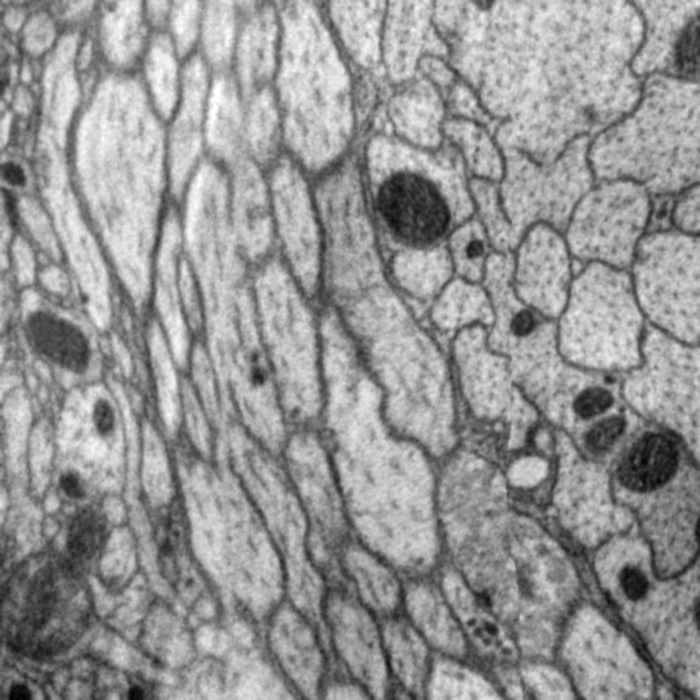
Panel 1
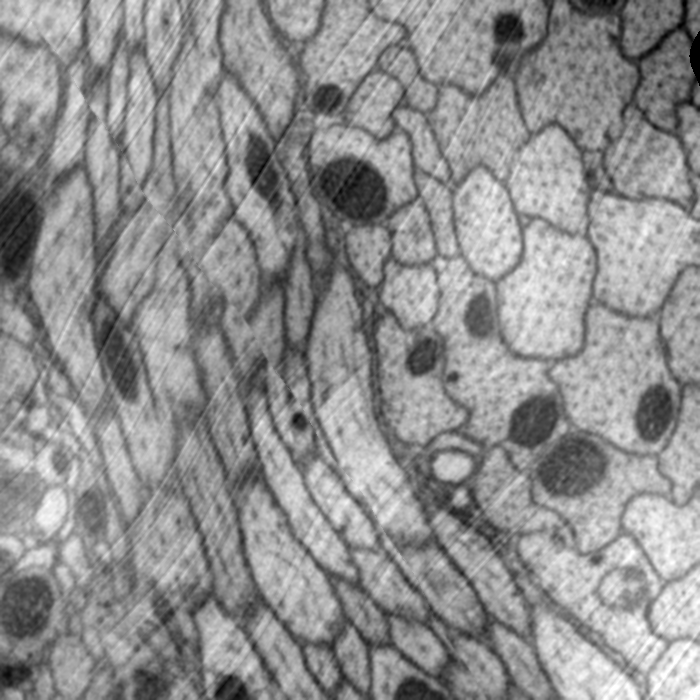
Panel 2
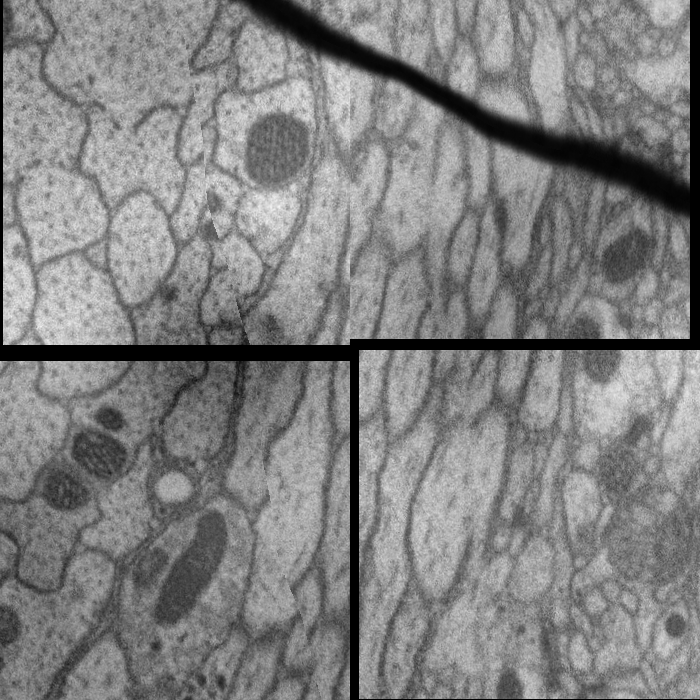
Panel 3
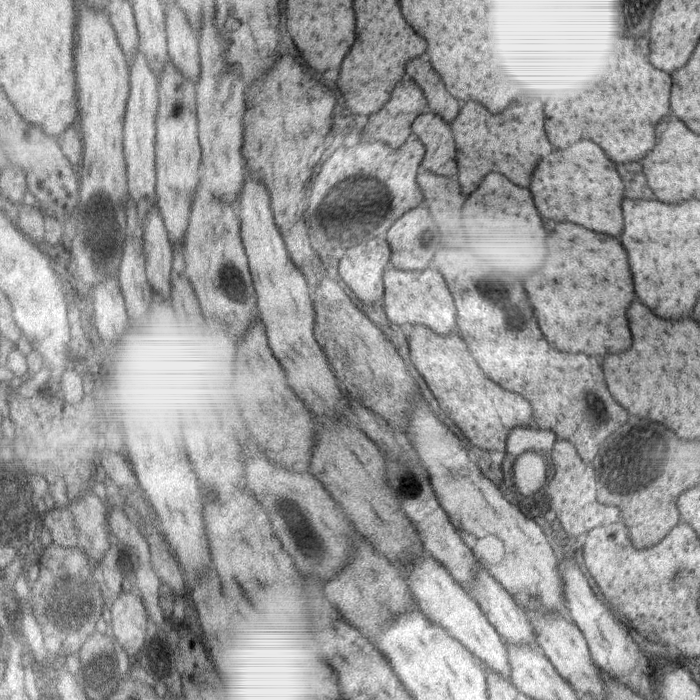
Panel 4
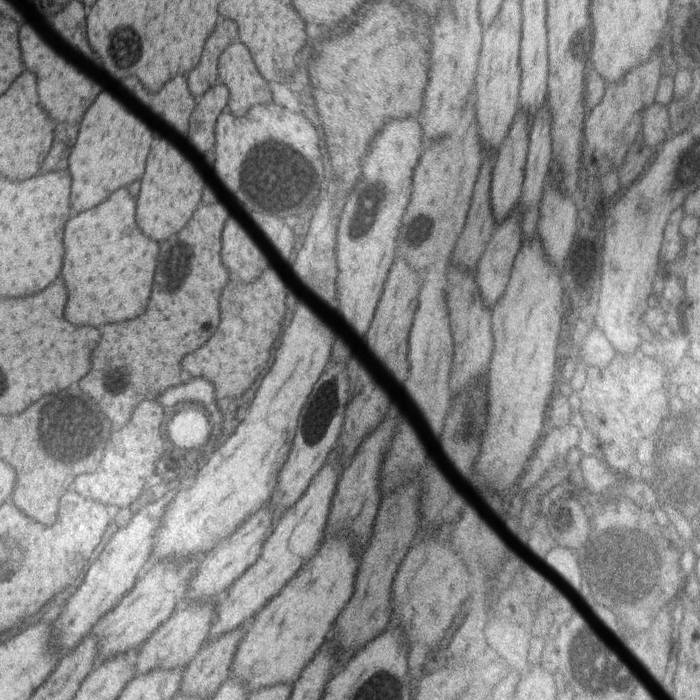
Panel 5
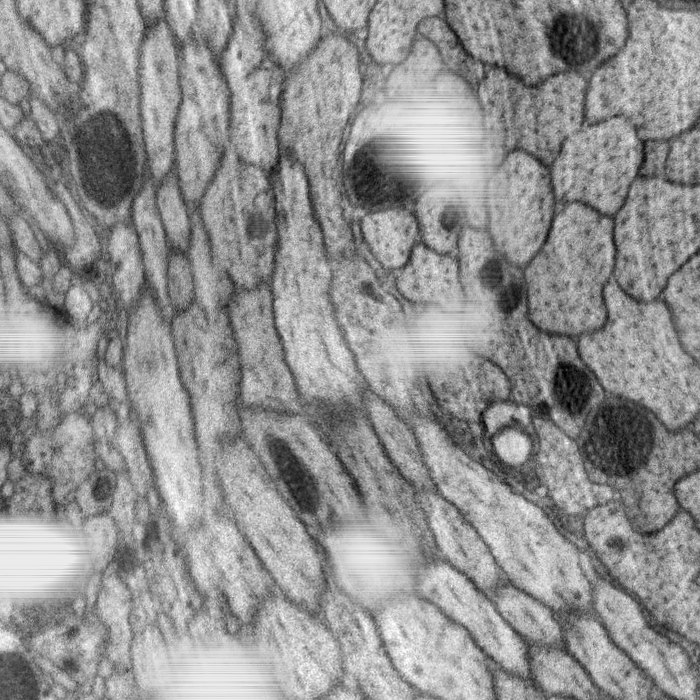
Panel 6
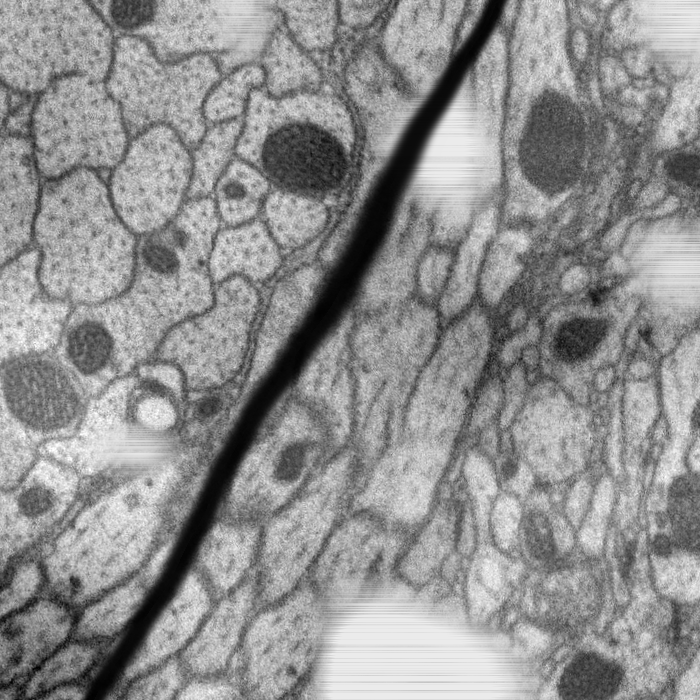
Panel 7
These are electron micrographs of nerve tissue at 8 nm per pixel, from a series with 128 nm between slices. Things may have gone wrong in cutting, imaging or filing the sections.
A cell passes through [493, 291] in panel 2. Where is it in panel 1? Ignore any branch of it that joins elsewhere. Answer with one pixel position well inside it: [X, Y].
[589, 404]

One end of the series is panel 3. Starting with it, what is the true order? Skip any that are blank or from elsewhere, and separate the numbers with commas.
3, 1, 7, 6, 4, 5, 2

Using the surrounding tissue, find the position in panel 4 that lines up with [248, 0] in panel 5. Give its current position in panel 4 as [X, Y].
[395, 33]

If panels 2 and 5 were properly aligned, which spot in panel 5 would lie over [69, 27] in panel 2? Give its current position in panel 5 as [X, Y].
[607, 42]

